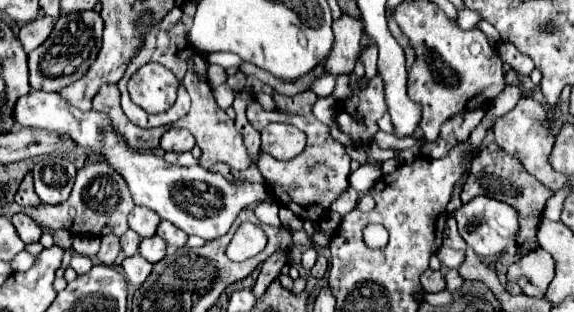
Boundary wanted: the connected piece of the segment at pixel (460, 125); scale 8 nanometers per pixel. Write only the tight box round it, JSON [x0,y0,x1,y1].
[422,110,482,158]

